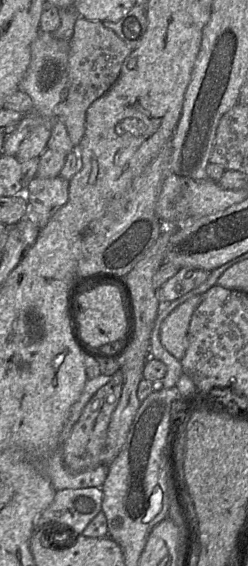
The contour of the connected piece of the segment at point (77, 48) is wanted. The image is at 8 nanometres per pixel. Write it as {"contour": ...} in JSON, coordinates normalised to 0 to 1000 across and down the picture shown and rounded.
{"contour":[[[315,30],[282,71],[266,166],[222,193],[230,210],[242,210],[266,223],[302,261],[339,239],[359,187],[452,154],[484,133],[500,106],[532,90],[411,39]]]}

